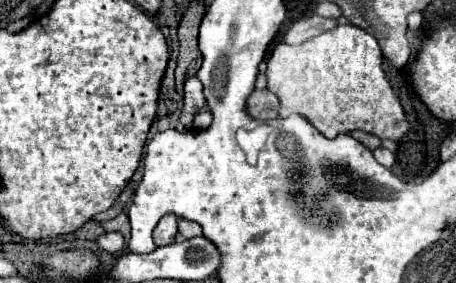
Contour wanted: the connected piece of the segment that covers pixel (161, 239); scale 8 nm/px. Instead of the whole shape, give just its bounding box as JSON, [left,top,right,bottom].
[154,214,178,246]

